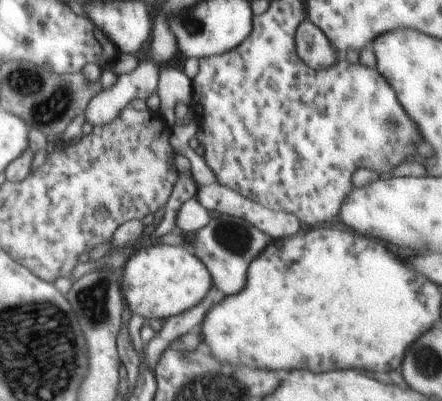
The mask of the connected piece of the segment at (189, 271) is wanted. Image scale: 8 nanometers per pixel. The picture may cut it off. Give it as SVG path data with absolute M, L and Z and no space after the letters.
M183 245L145 246L127 259L120 276L124 304L133 315L139 314L147 321L168 319L202 303L211 286L211 273L207 267L194 255L191 246Z

